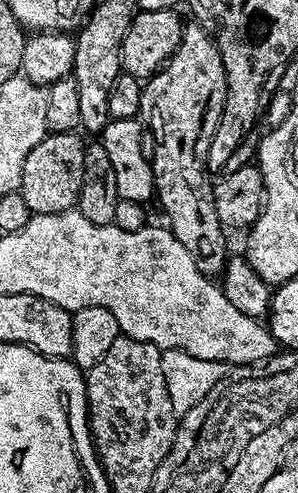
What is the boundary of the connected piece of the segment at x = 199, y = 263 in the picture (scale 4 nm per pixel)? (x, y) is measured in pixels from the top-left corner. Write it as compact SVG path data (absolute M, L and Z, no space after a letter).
M199 24L185 25L176 55L158 73L147 79L143 87L139 117L146 120L147 129L150 131L150 161L156 185L155 197L158 202L160 198L160 206L168 217L167 229L171 230L178 244L182 244L182 248L190 252L198 272L213 280L219 279L230 257L227 238L229 235L214 209L214 178L206 164L206 156L210 152L210 140L214 140L214 132L220 123L224 102L228 99L228 81L220 50L212 35Z

